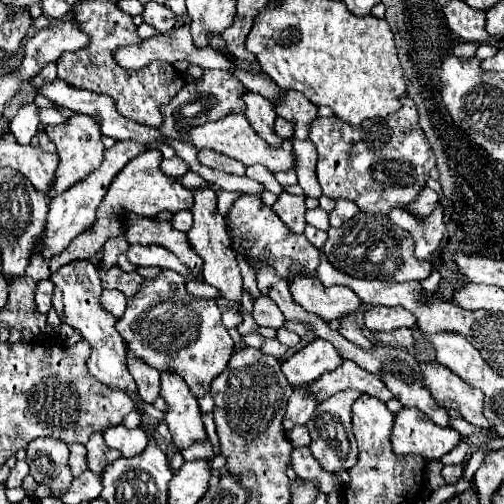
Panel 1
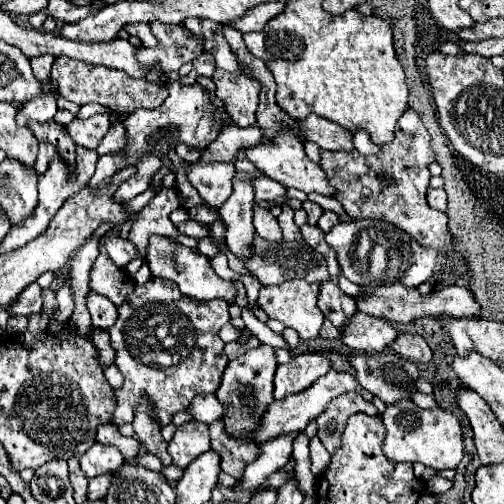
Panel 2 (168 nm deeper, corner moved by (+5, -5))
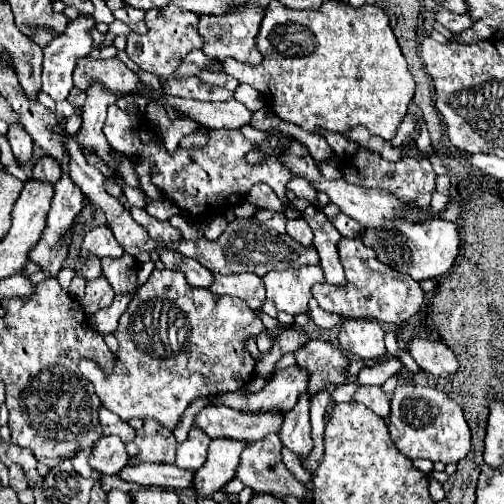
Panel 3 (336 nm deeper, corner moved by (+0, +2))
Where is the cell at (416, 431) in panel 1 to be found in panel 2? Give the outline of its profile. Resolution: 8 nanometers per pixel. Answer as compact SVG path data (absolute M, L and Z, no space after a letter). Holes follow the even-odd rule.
M402 400L398 404L386 406L386 412L382 414L384 426L386 426L386 438L384 438L384 454L392 462L422 462L434 470L444 468L456 468L462 460L462 430L460 422L454 414L432 408L424 410L416 406L410 400Z

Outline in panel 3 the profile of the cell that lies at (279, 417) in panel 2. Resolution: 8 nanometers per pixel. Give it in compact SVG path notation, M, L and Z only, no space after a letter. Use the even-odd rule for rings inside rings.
M219 403L201 409L193 421L193 427L207 433L211 439L229 437L243 441L263 439L269 433L277 433L281 425L281 413L241 413Z

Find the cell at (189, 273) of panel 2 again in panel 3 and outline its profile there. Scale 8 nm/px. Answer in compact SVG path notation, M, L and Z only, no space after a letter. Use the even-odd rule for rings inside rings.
M239 273L231 277L215 275L215 283L211 287L217 295L233 295L243 299L251 309L261 309L265 301L265 287L261 279L253 273Z

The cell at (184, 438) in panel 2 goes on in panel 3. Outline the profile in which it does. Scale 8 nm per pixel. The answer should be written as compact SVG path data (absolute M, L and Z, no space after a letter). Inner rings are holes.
M191 429L187 441L177 445L177 461L175 465L181 469L197 471L207 461L207 445L211 439L201 429Z

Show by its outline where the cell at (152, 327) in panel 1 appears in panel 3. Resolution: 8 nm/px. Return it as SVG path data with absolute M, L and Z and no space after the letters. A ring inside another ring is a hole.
M155 269L119 319L119 327L115 331L119 349L115 353L113 373L105 373L101 367L89 367L89 359L79 363L79 371L83 379L93 385L101 405L121 419L129 421L133 417L153 417L173 431L185 409L195 399L237 391L251 379L255 363L245 349L245 343L249 337L257 337L263 329L261 319L245 305L245 301L229 295L215 295L209 289L193 289L181 273L173 273L171 269Z

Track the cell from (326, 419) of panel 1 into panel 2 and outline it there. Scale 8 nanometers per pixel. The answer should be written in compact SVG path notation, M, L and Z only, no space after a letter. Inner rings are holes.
M346 392L346 394L340 394L338 398L334 398L326 406L326 410L316 418L316 422L318 422L316 436L320 438L320 442L324 444L324 448L328 450L330 456L340 448L340 438L342 438L346 420L354 412L364 412L369 416L378 414L376 406L372 402L366 402L358 392Z

